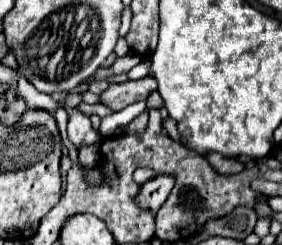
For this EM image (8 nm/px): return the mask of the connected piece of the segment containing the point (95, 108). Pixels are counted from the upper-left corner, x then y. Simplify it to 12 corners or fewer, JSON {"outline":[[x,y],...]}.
{"outline":[[82,102],[78,109],[89,117],[103,118],[113,113],[101,103],[89,105]]}

